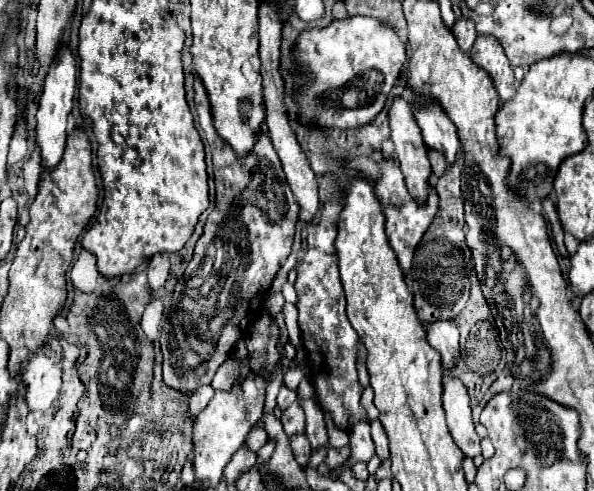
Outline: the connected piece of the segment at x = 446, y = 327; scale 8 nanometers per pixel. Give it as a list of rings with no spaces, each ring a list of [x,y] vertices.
[[[440,320],[440,322],[428,322],[426,332],[430,346],[436,348],[442,356],[442,366],[452,368],[456,360],[462,356],[458,346],[458,328],[450,320]]]

